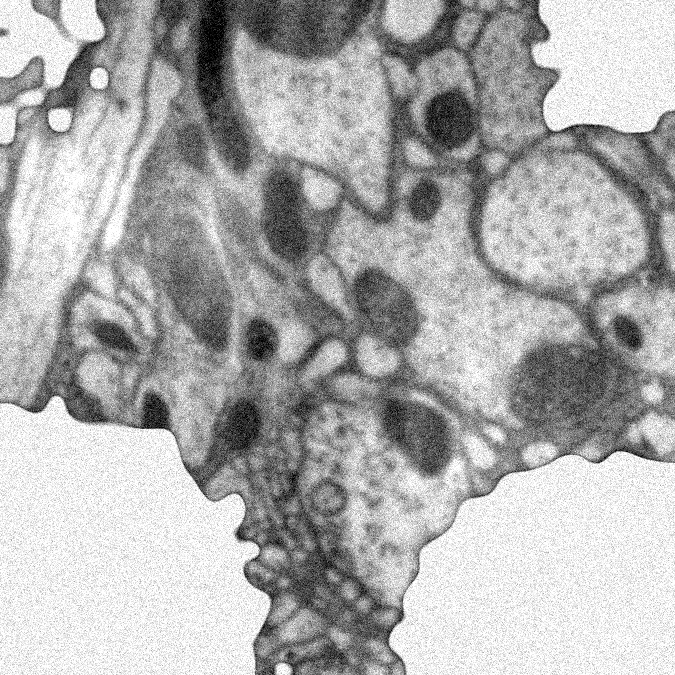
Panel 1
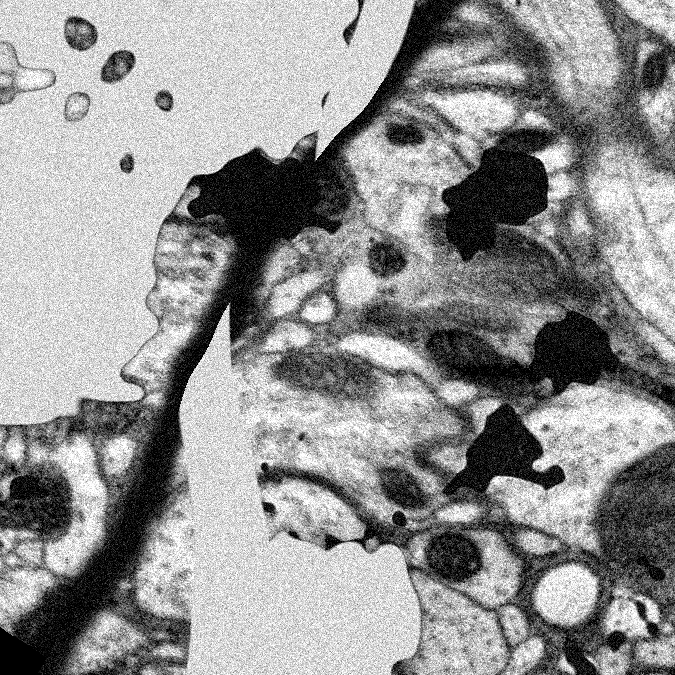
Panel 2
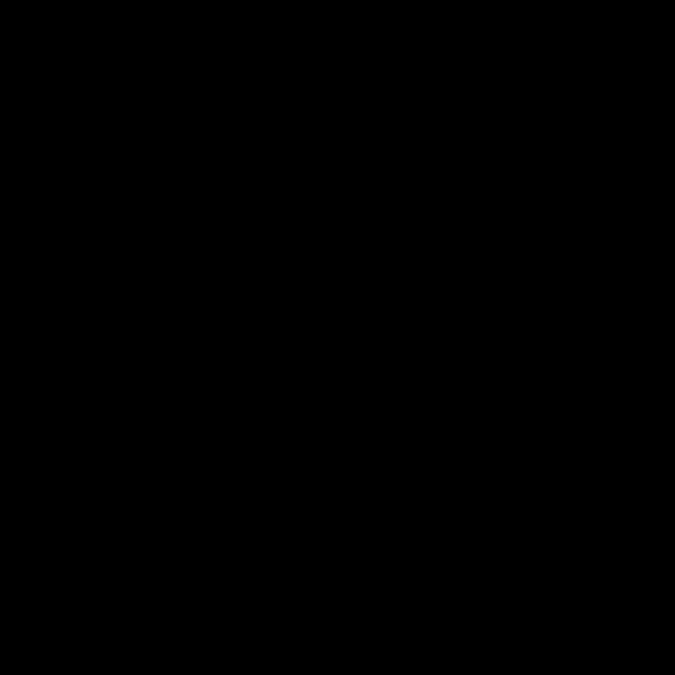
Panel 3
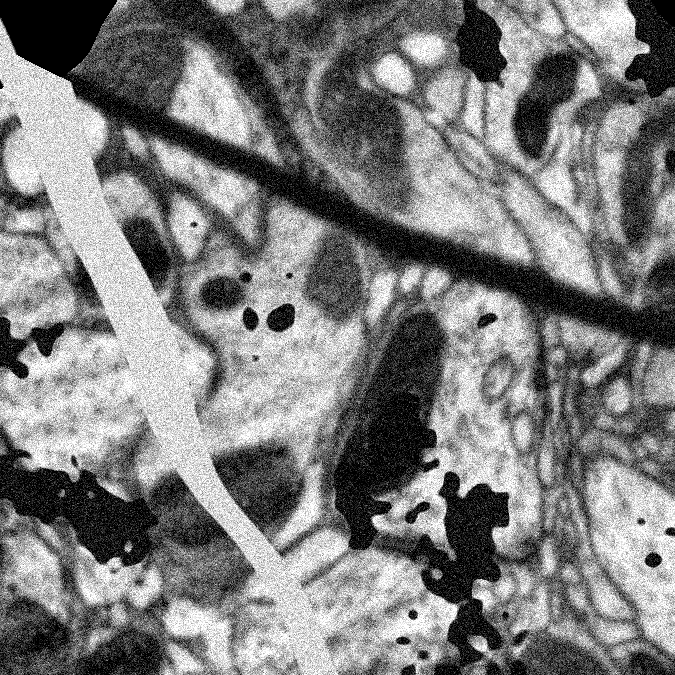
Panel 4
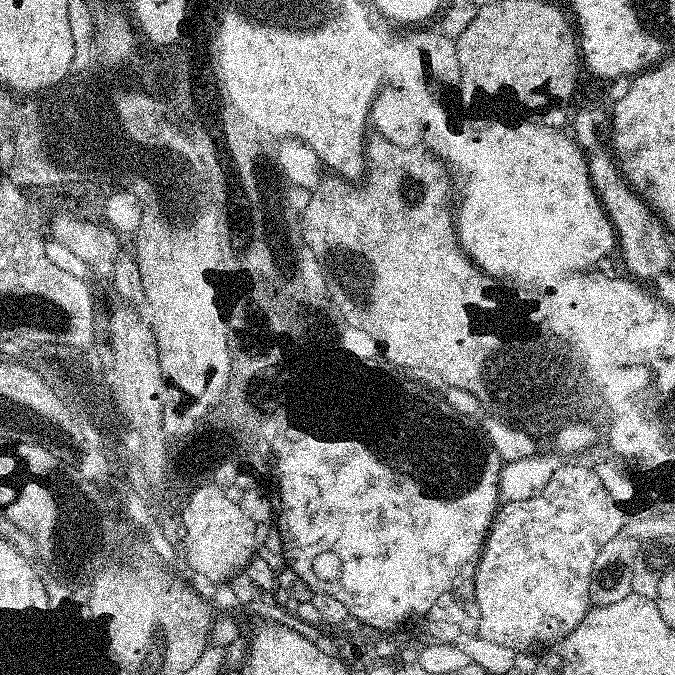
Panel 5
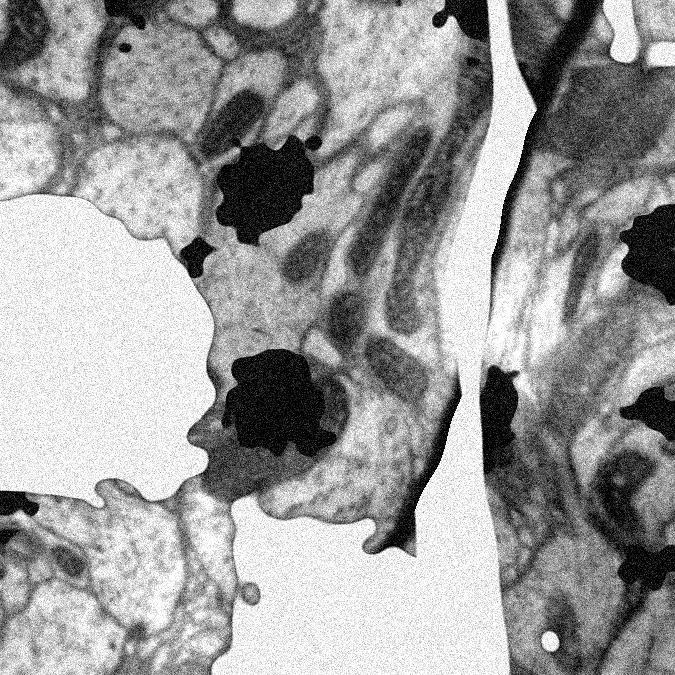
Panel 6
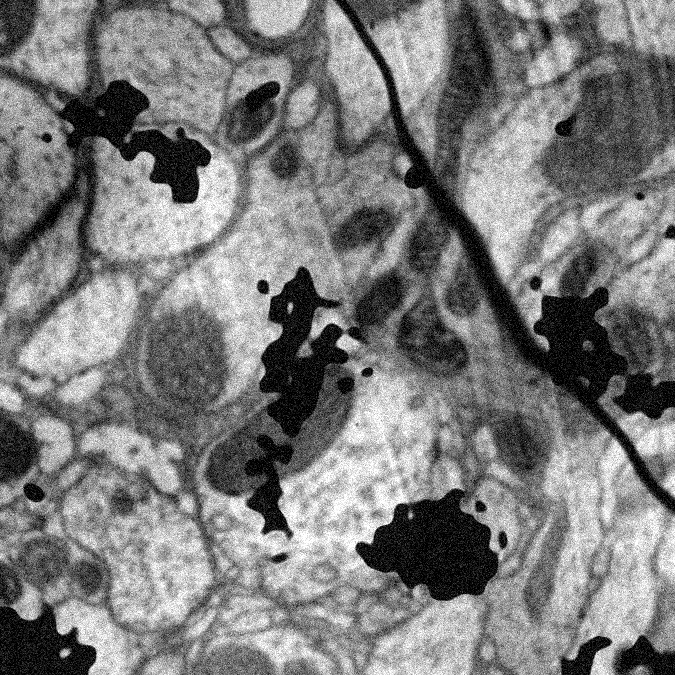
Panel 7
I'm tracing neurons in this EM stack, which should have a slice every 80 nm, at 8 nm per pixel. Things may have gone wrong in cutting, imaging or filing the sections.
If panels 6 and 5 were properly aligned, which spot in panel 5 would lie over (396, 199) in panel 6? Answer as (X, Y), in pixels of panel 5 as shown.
(262, 220)

